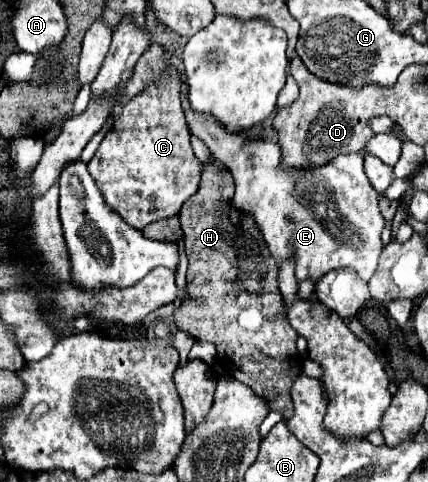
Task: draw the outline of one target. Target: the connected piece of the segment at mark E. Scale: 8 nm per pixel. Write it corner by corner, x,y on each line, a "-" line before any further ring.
182,92
182,106
184,106
192,134
198,136
208,146
208,150
230,168
230,174
236,182
236,194
232,198
232,206
238,212
254,218
254,222
256,222
256,226
258,226
258,230
260,230
260,234
278,266
284,260
294,258
298,282
310,278
316,284
324,274
328,274
330,270
338,270
338,268
352,268
364,282
370,280
370,276
376,270
382,246
384,246
380,240
380,234
382,234
386,222
380,214
378,202
382,196
390,198
390,200
400,200
406,194
406,190
412,188
408,178
396,180
382,194
376,192
366,178
362,152
342,154
322,166
312,166
312,168
302,168
302,170
284,168
280,164
282,150
276,142
246,142
238,134
224,134
224,130
220,130
220,126
216,126
216,122
212,122
212,118
196,118
196,114
192,114
192,110
188,110
186,92

